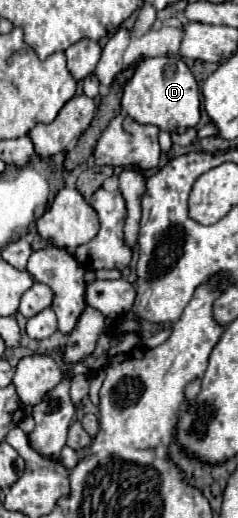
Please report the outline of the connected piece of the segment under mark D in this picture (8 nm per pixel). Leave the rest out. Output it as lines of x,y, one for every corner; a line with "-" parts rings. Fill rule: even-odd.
178,56
138,58
134,74
124,86
122,110
140,124
154,124
166,132
184,132
188,126
196,126
200,120
198,84
190,68

